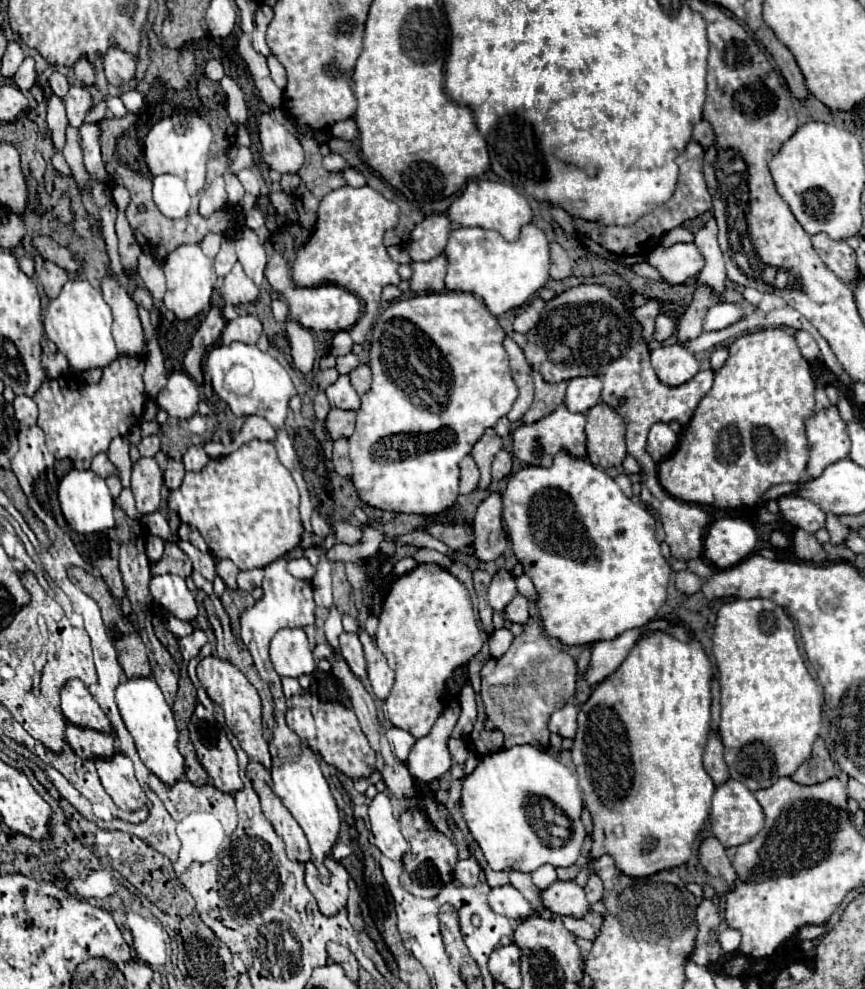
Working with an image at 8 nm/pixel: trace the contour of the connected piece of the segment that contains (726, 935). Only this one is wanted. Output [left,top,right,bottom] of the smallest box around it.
[718,928,740,954]

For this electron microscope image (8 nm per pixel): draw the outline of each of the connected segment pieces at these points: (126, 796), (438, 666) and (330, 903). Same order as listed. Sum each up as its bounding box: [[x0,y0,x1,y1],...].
[[96,754,146,812],[376,564,482,738],[306,858,348,916]]

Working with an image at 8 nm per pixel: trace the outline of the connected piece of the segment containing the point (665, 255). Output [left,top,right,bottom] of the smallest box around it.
[648,244,704,286]

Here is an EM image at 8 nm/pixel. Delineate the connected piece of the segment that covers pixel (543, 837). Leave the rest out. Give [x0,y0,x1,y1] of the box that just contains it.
[460,744,586,872]

